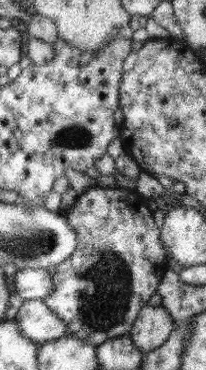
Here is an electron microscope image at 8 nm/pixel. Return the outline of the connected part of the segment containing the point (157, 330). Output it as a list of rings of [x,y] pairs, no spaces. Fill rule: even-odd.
[[[162,305],[145,306],[128,332],[143,352],[159,348],[174,329],[174,318]]]

